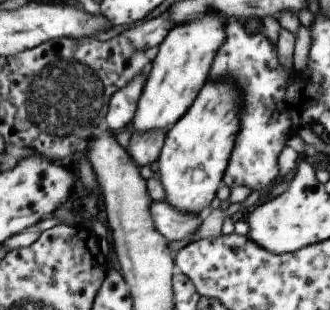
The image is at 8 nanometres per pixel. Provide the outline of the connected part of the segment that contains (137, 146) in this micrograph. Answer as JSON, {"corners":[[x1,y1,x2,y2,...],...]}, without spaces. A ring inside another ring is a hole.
{"corners":[[168,129,150,130,150,132,142,133,139,133,138,130,132,131,132,139,130,140,127,152,138,168,158,161,167,132]]}

